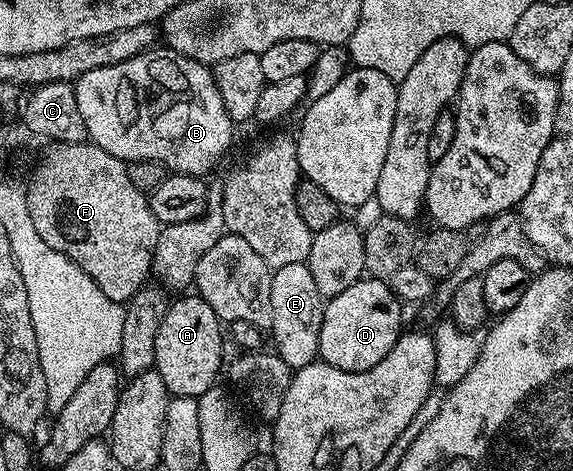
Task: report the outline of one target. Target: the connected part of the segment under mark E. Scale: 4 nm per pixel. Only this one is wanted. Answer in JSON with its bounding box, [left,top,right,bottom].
[271,262,325,369]

